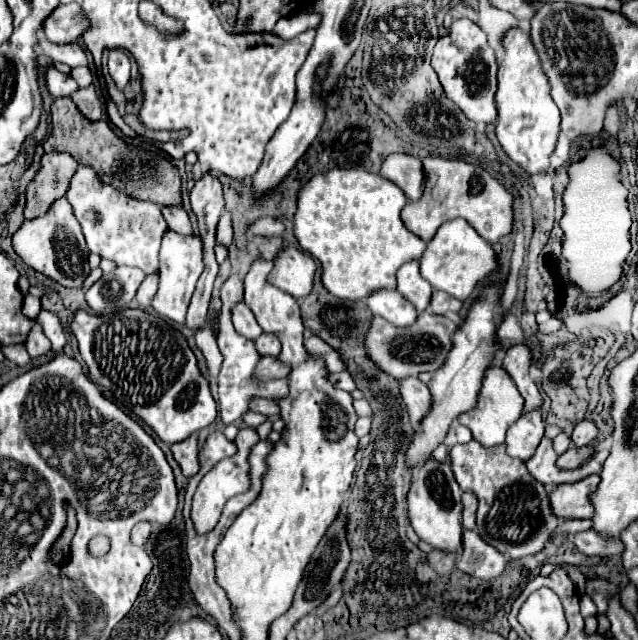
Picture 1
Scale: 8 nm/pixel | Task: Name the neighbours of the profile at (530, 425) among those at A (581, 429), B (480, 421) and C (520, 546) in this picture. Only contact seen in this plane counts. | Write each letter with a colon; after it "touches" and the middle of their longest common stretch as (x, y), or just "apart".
A: apart
B: touches (511, 425)
C: touches (511, 456)

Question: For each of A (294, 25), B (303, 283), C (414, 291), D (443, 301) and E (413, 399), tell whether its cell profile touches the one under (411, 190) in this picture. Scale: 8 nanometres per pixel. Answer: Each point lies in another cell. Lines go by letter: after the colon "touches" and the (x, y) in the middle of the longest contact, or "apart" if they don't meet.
A: apart
B: apart
C: apart
D: apart
E: apart

